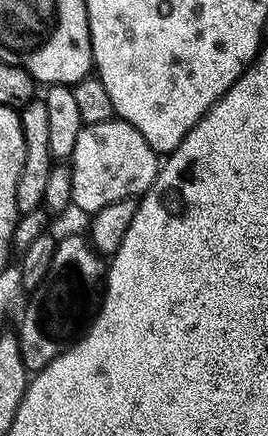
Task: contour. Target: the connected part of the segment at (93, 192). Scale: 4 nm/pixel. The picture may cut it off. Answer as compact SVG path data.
M114 116L108 122L83 125L80 136L76 136L76 148L68 163L72 170L71 203L83 210L86 216L92 215L116 200L138 198L156 180L160 169L159 155L132 128L132 124Z

